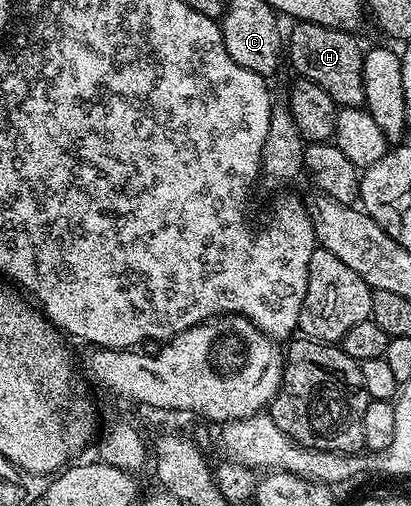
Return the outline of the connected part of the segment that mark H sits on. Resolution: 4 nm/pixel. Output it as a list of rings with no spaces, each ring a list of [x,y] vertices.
[[[303,20],[288,32],[288,64],[298,71],[304,80],[316,82],[328,98],[339,108],[361,108],[364,105],[364,74],[362,73],[363,45],[358,45],[353,31],[329,28],[316,22]]]

